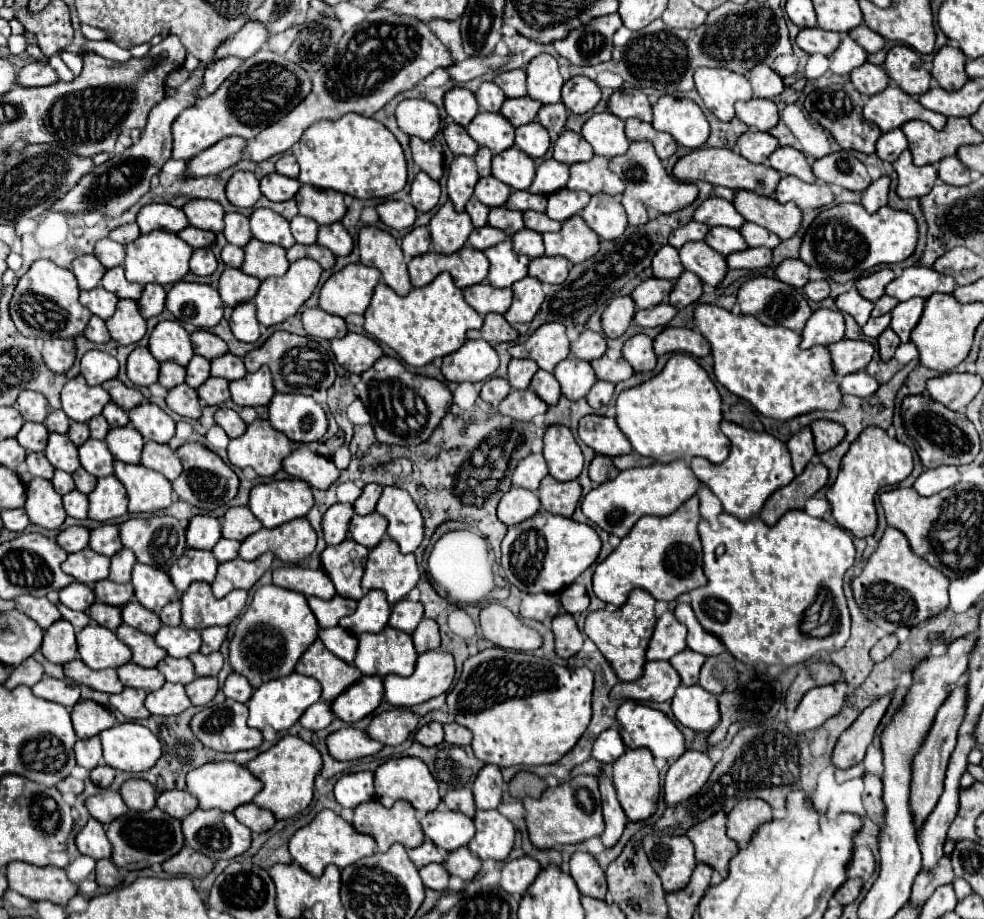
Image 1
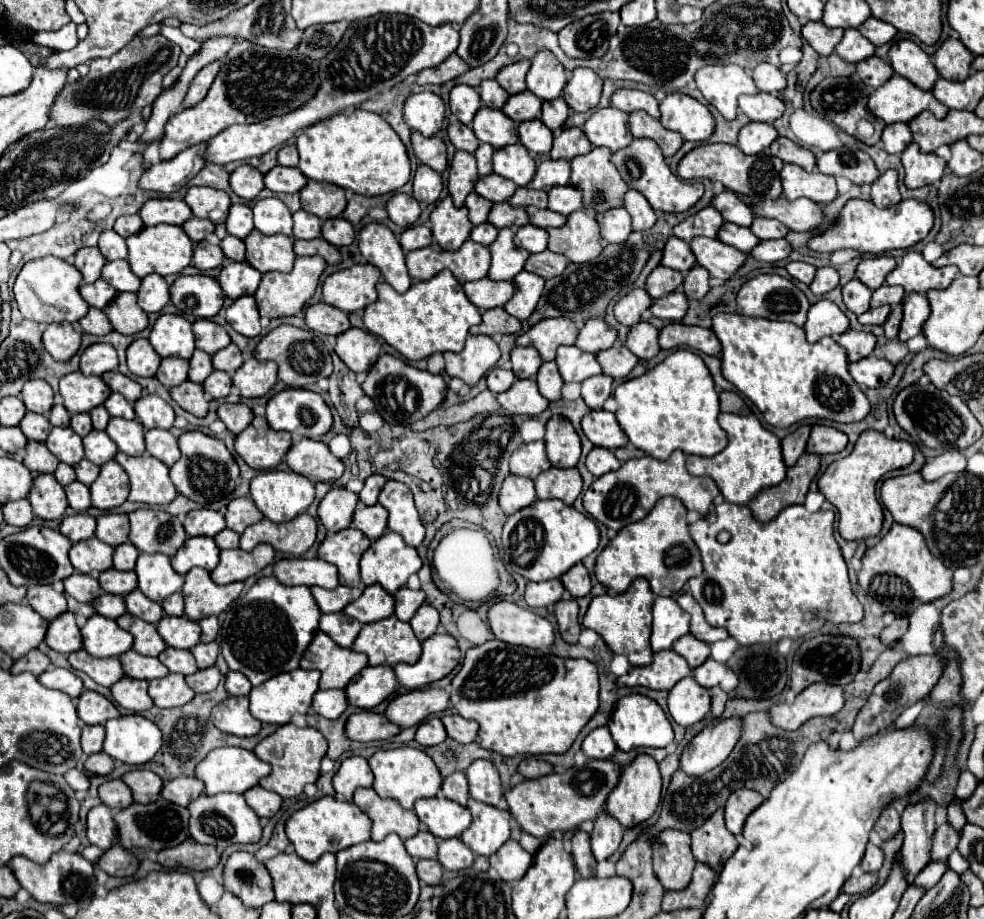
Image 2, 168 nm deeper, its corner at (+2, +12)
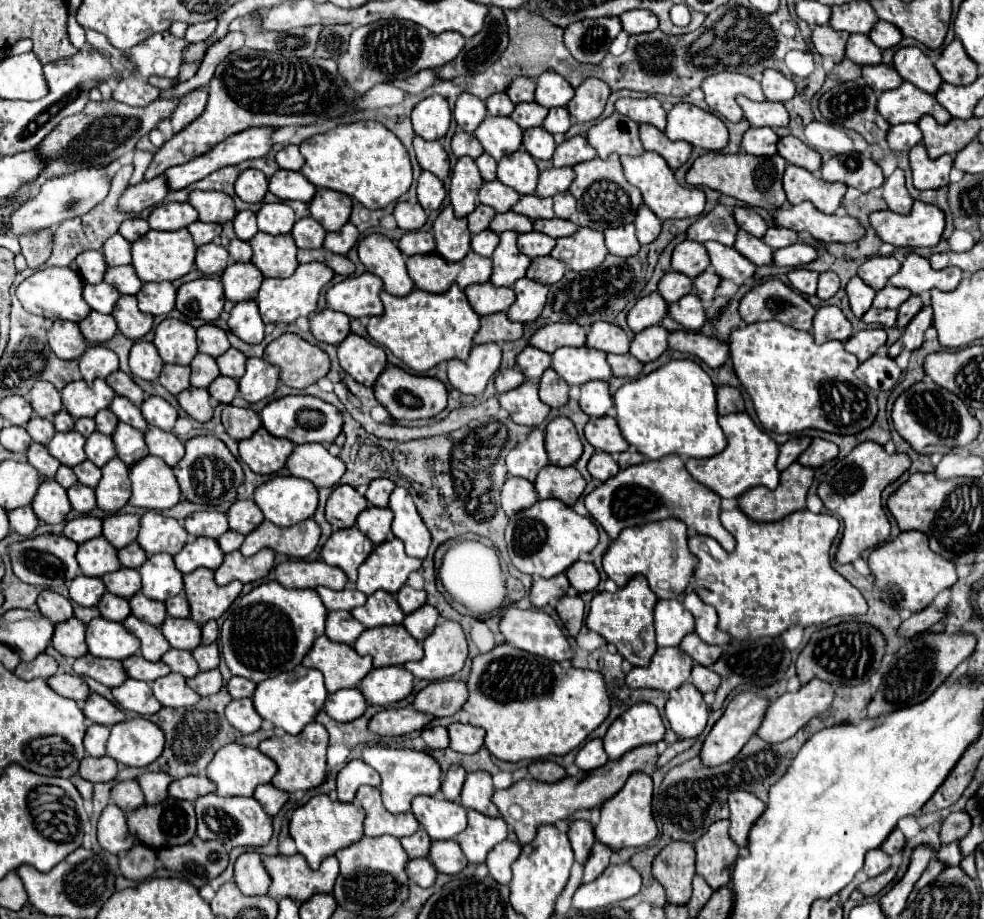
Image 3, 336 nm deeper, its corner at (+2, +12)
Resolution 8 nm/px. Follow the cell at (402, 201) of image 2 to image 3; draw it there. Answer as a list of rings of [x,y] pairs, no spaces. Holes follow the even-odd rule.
[[[398,202],[394,208],[394,218],[398,222],[398,228],[406,232],[416,232],[426,224],[426,212],[420,204],[412,202]]]

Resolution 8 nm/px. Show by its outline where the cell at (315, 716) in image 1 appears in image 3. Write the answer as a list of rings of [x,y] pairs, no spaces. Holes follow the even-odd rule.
[[[346,688],[334,694],[328,694],[328,702],[324,708],[326,708],[326,714],[336,722],[352,722],[366,712],[368,702],[360,692],[360,688]]]

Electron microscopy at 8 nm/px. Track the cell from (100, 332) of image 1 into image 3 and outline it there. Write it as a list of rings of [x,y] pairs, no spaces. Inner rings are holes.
[[[94,310],[80,322],[80,332],[84,334],[84,338],[88,342],[106,342],[110,340],[116,332],[116,320],[112,316],[104,316],[104,314],[96,314]]]

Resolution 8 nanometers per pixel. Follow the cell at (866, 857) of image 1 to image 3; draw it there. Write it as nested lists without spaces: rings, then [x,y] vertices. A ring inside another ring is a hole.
[[[870,850],[866,854],[866,862],[864,862],[862,870],[868,878],[874,878],[874,876],[882,874],[884,870],[888,870],[888,866],[890,866],[890,856],[888,854],[884,854],[882,850]]]

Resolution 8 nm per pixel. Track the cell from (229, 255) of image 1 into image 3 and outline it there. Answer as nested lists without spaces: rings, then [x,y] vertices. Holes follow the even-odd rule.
[[[234,238],[234,240],[228,244],[228,252],[232,254],[232,258],[234,258],[236,262],[250,262],[250,258],[252,258],[252,248],[250,248],[250,244],[244,242],[244,240],[238,240],[238,238]]]

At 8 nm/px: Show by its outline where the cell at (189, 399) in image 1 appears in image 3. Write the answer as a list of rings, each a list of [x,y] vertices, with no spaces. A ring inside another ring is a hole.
[[[188,388],[180,392],[178,402],[186,410],[186,414],[198,422],[208,422],[214,414],[214,408],[210,404],[210,394],[204,388]]]

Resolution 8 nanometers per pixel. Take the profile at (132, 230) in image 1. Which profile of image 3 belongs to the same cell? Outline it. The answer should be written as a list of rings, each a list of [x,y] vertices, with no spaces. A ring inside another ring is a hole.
[[[128,218],[128,220],[124,220],[122,226],[120,226],[120,234],[122,234],[126,240],[130,240],[130,242],[138,240],[138,238],[144,236],[148,230],[150,230],[150,226],[148,226],[148,222],[142,220],[142,218]]]

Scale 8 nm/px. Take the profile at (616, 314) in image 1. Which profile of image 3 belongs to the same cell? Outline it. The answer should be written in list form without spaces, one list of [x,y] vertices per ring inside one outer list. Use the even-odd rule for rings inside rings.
[[[656,292],[636,302],[636,306],[628,314],[628,326],[636,334],[644,328],[660,324],[668,316],[668,302]]]

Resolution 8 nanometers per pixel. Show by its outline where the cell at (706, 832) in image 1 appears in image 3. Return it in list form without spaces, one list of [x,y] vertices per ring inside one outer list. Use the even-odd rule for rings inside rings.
[[[728,820],[714,822],[702,838],[694,844],[696,872],[708,882],[712,890],[718,890],[732,880],[732,866],[738,858],[738,846],[728,836]]]

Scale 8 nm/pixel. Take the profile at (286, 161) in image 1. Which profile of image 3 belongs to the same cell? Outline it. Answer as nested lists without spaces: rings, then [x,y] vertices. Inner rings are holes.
[[[284,146],[276,154],[276,162],[284,170],[300,170],[304,166],[304,158],[302,158],[298,146]]]

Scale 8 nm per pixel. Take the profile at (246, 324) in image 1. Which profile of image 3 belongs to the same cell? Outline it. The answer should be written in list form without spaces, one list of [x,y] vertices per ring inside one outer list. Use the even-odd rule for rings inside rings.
[[[238,302],[230,310],[228,328],[234,336],[238,336],[246,344],[260,344],[264,338],[264,322],[258,314],[256,302]]]

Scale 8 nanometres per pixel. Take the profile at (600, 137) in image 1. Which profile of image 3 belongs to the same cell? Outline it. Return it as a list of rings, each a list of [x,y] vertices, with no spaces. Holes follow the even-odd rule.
[[[612,114],[606,120],[600,120],[588,130],[588,142],[596,148],[600,158],[608,158],[612,152],[638,156],[644,152],[642,142],[638,138],[638,124],[628,116]]]

